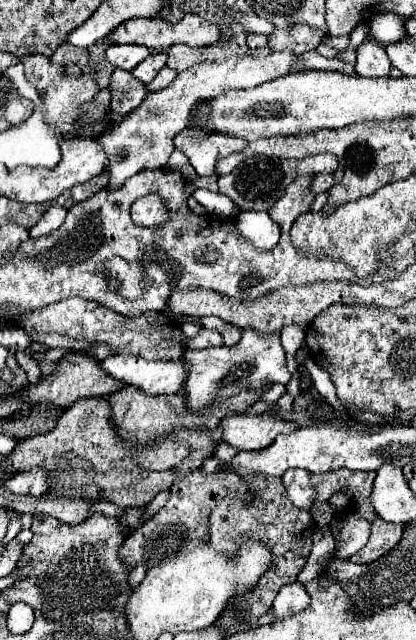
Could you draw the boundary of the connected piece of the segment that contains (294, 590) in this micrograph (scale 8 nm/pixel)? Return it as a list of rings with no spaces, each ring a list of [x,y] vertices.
[[[293,582],[293,584],[287,584],[279,590],[279,594],[273,602],[273,614],[275,614],[275,620],[283,620],[307,606],[309,606],[307,590],[301,584]]]

